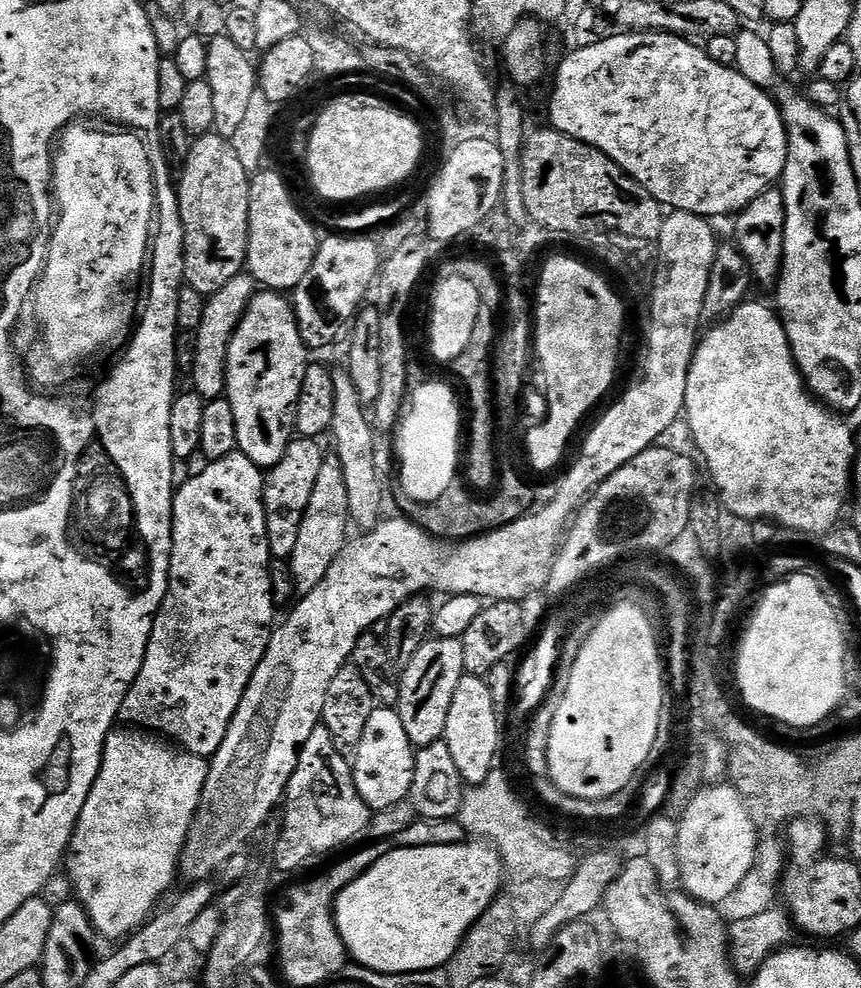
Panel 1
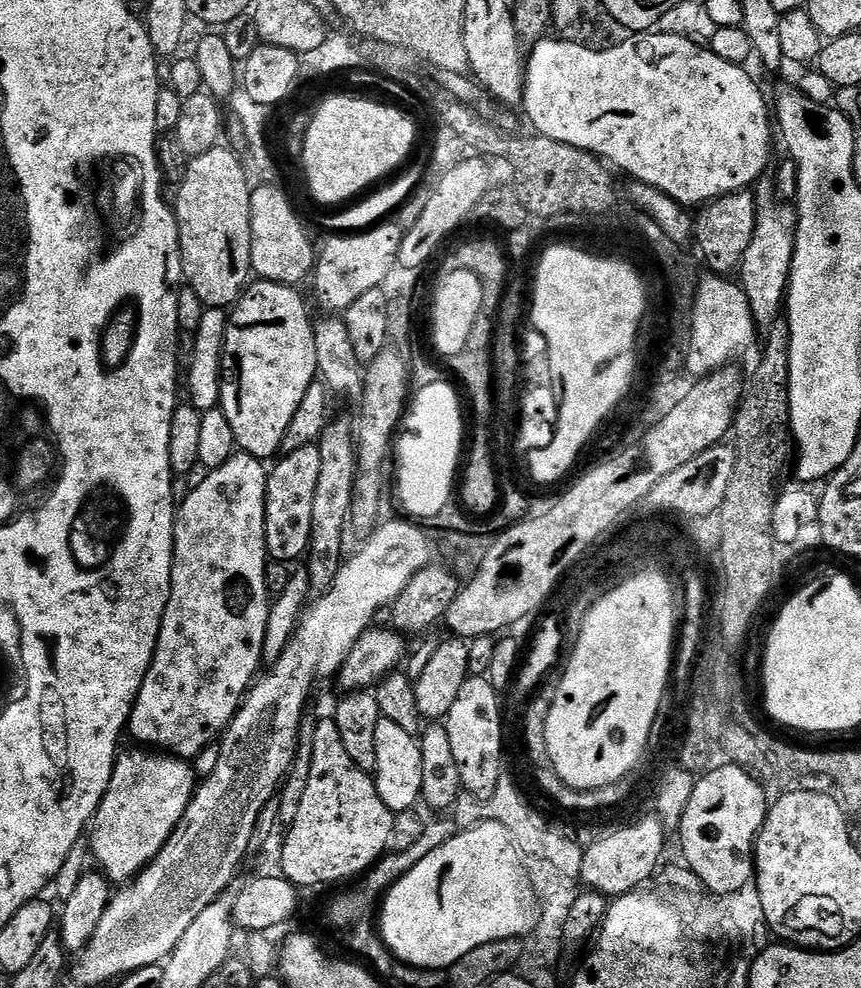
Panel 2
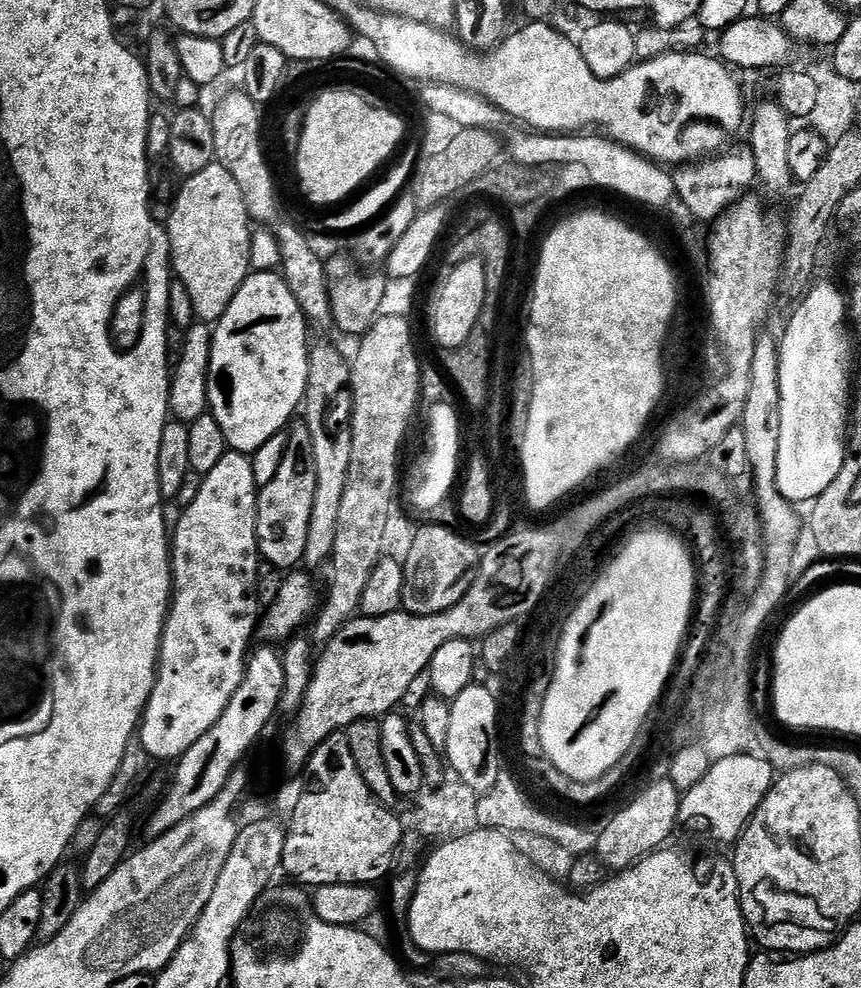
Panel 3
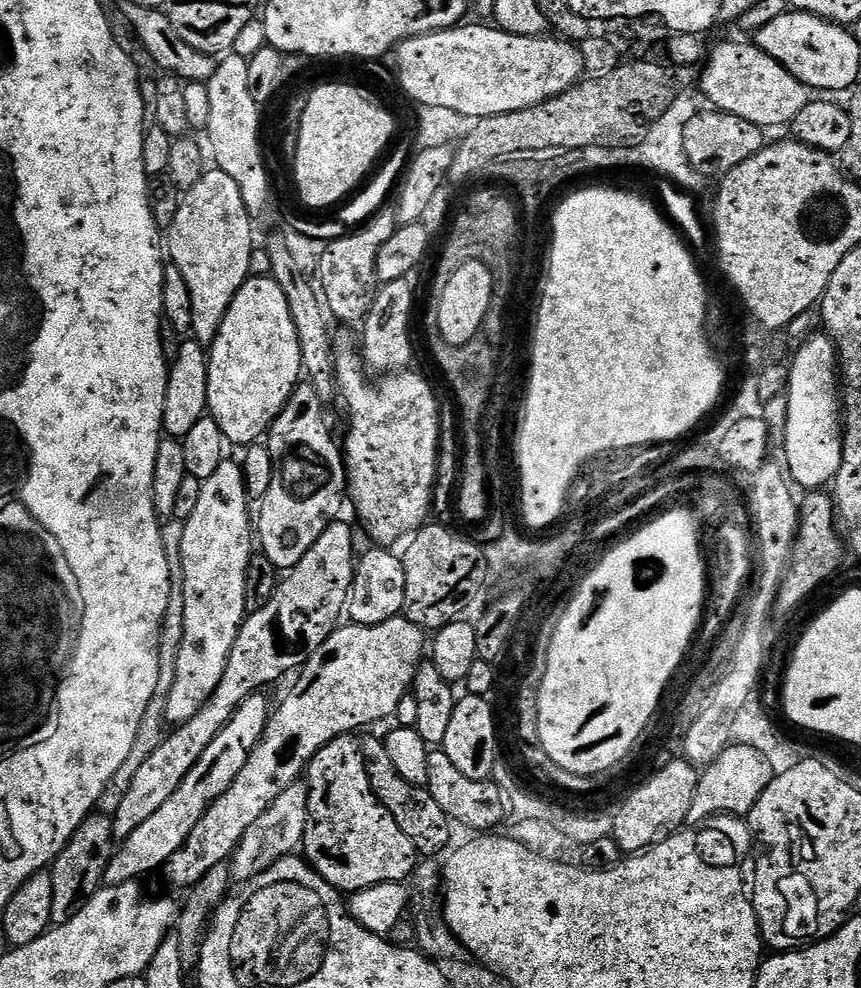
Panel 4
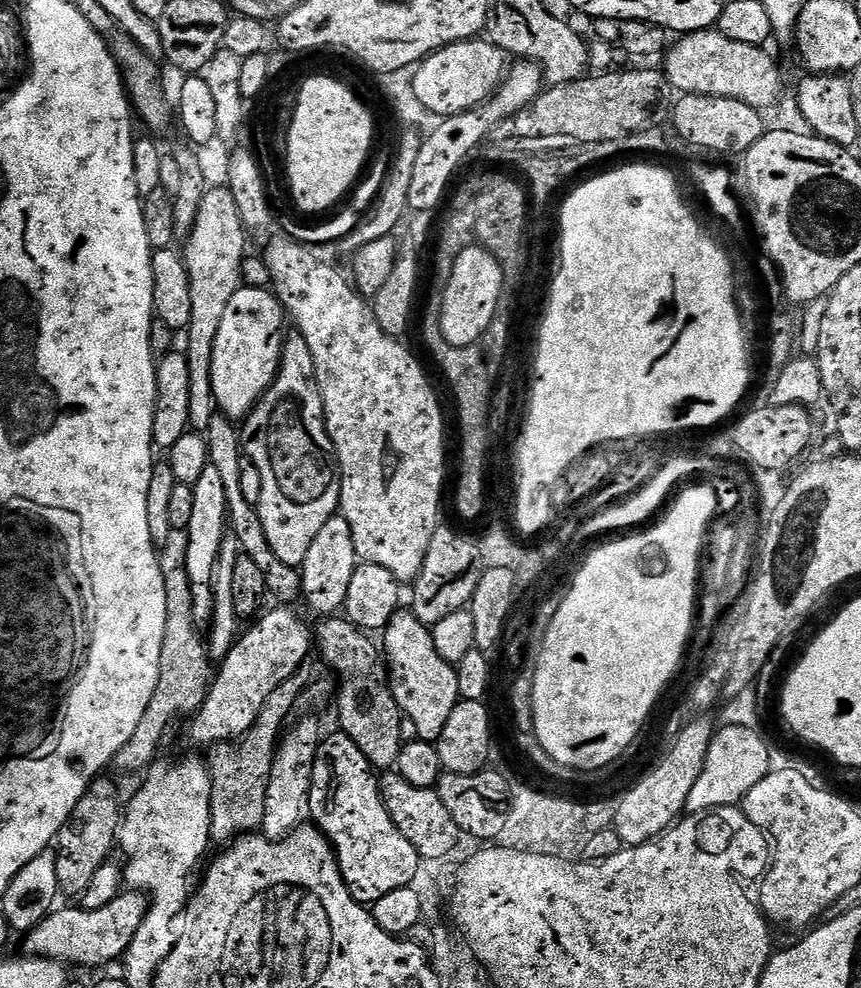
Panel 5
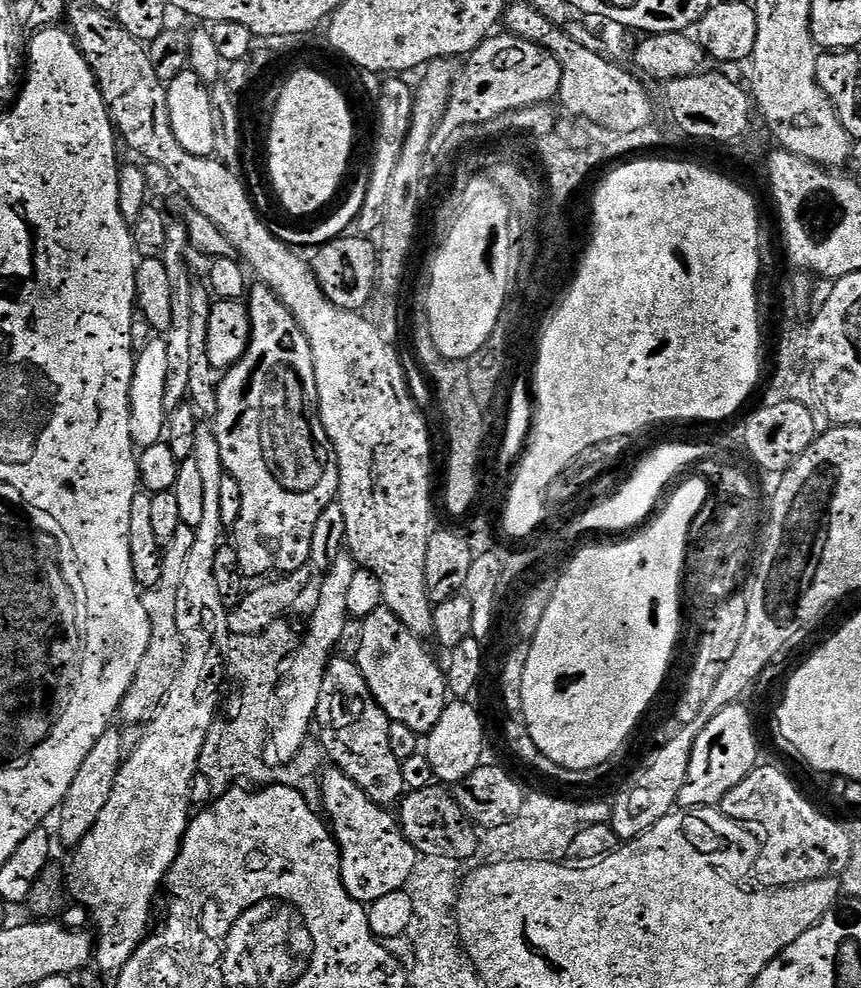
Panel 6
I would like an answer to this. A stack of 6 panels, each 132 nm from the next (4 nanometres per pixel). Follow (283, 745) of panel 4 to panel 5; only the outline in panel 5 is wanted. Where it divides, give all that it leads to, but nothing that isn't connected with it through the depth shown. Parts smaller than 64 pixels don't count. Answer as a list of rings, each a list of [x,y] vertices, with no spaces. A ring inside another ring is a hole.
[[[124,890],[108,906],[100,910],[88,910],[81,906],[75,908],[57,907],[48,913],[40,925],[23,937],[25,953],[28,956],[41,956],[47,960],[59,960],[68,966],[85,964],[88,968],[100,968],[112,964],[127,952],[138,926],[148,913],[150,900],[139,890]]]

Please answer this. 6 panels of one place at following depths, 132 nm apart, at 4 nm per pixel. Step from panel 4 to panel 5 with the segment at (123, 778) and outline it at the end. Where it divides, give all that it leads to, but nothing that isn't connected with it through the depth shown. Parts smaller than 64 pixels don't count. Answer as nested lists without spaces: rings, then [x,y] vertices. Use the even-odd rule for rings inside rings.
[[[171,529],[160,548],[160,569],[166,591],[166,633],[162,642],[158,684],[133,737],[113,760],[113,769],[120,772],[145,771],[157,759],[156,752],[170,726],[180,714],[200,706],[214,674],[213,669],[210,670],[212,662],[205,639],[196,630],[198,621],[193,614],[193,588],[186,568],[188,545],[187,529]]]

